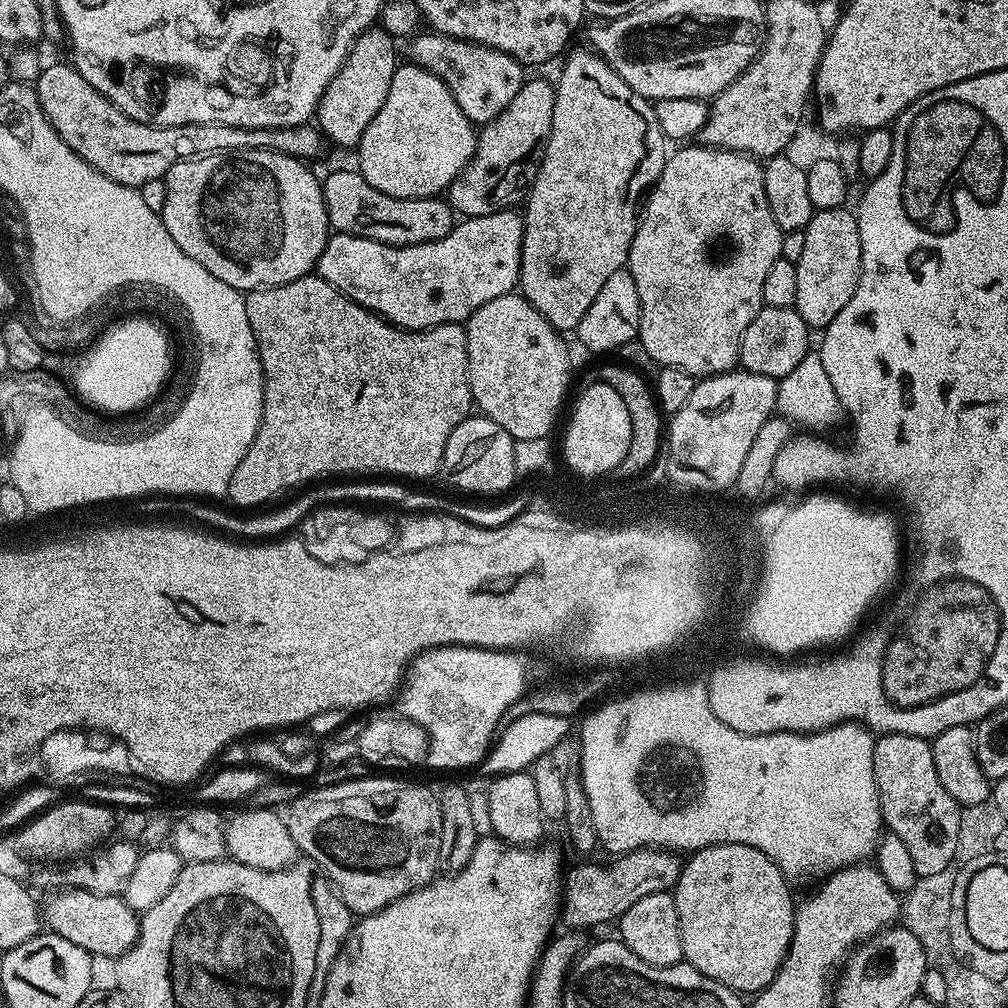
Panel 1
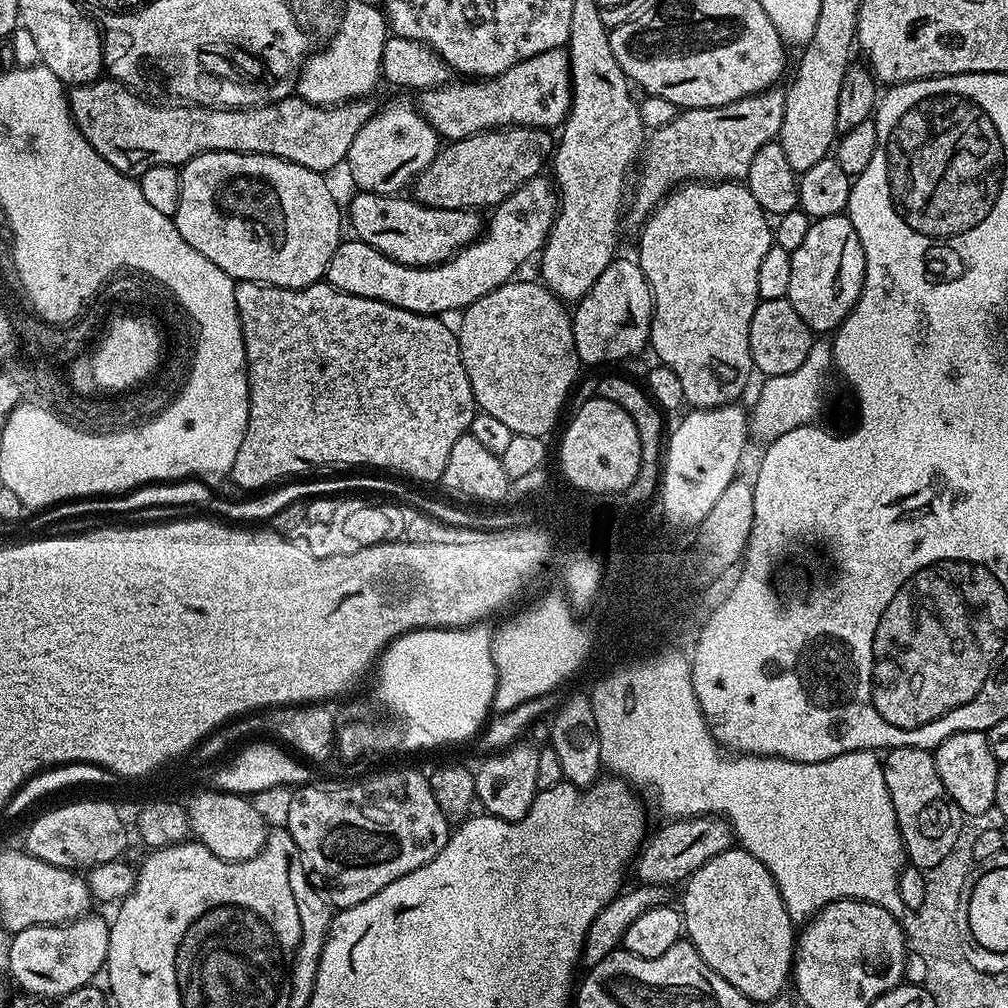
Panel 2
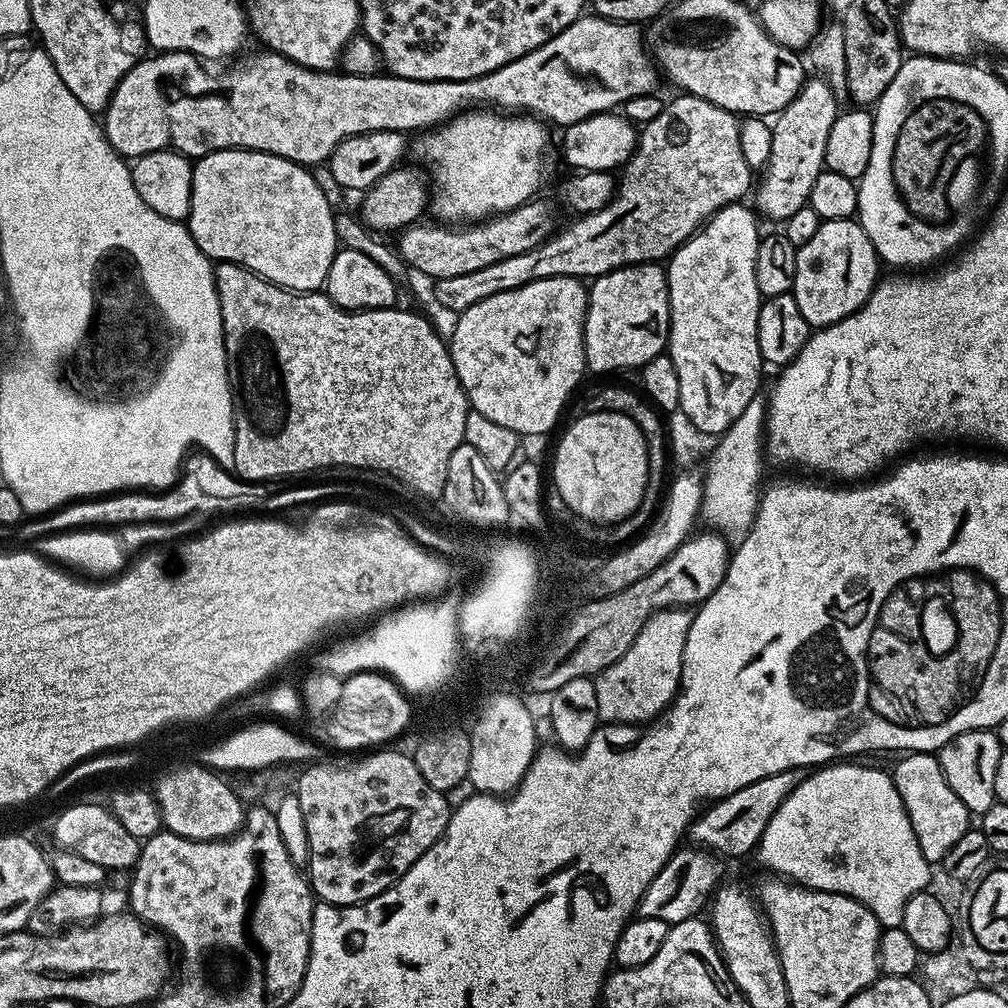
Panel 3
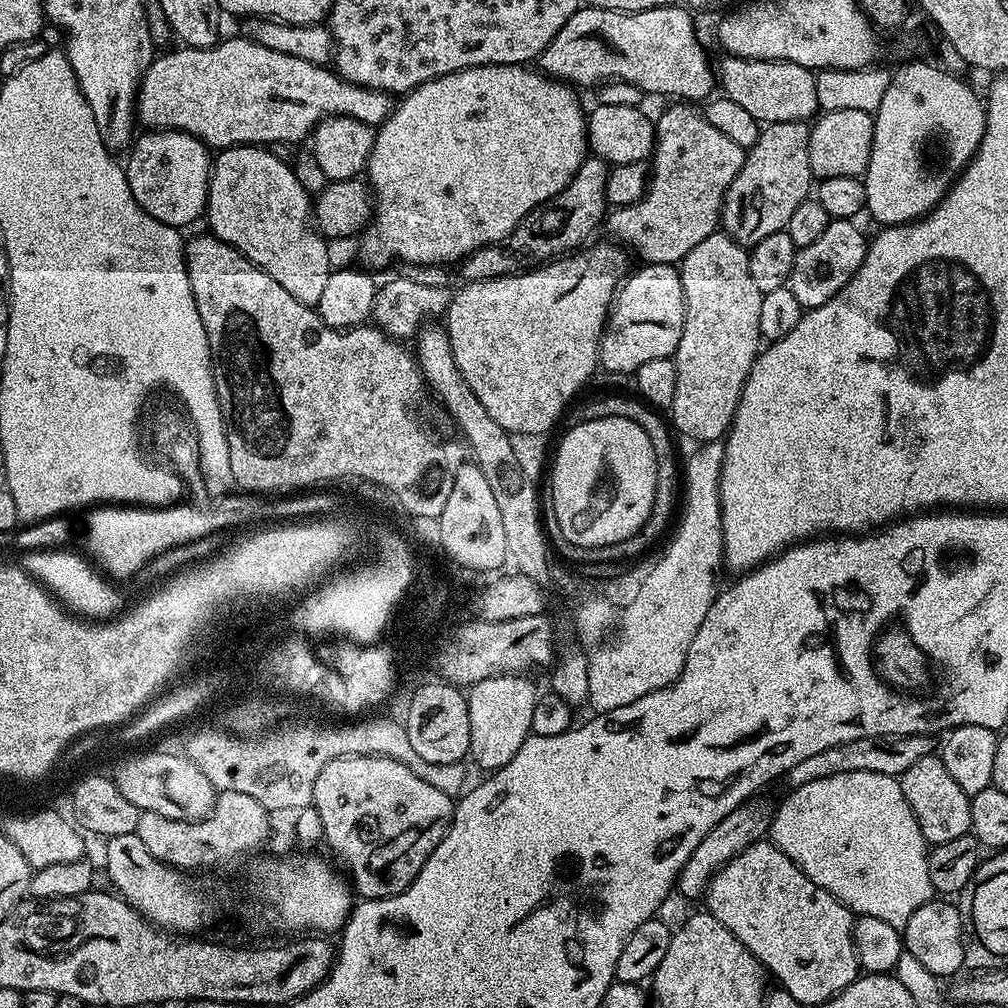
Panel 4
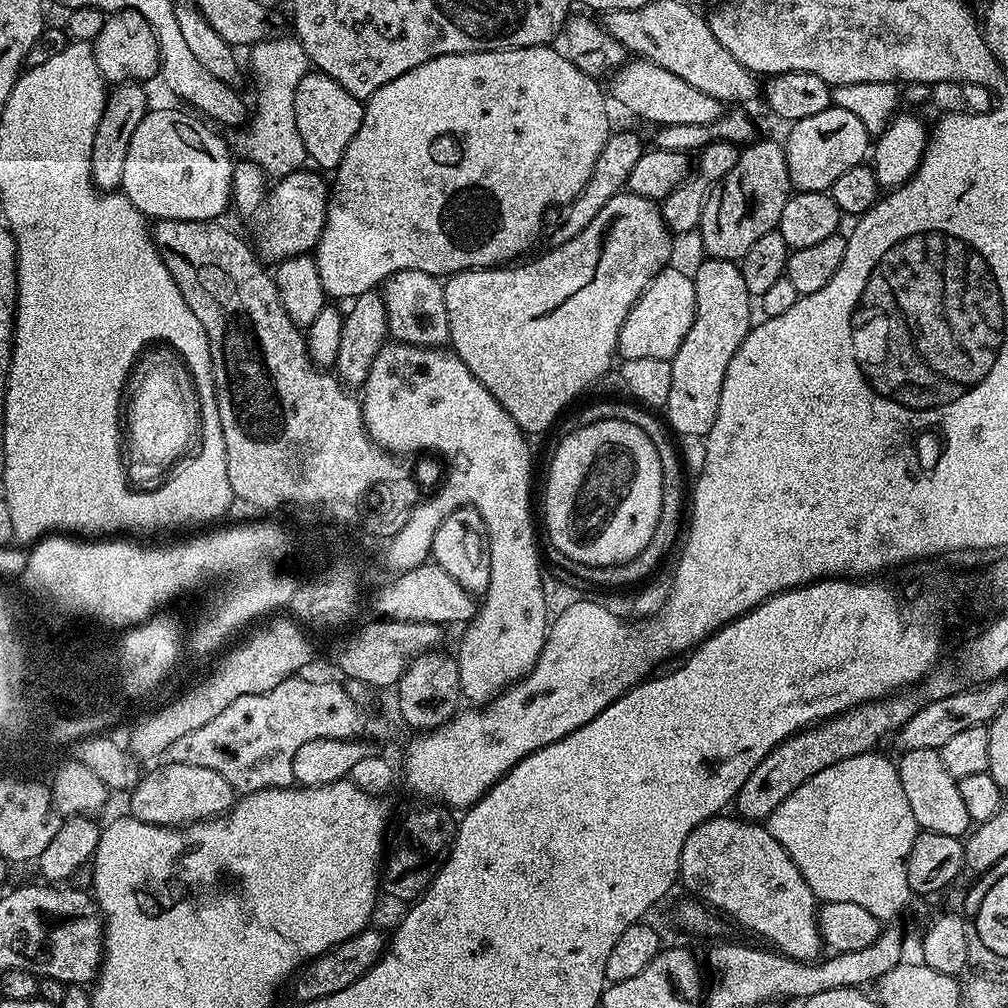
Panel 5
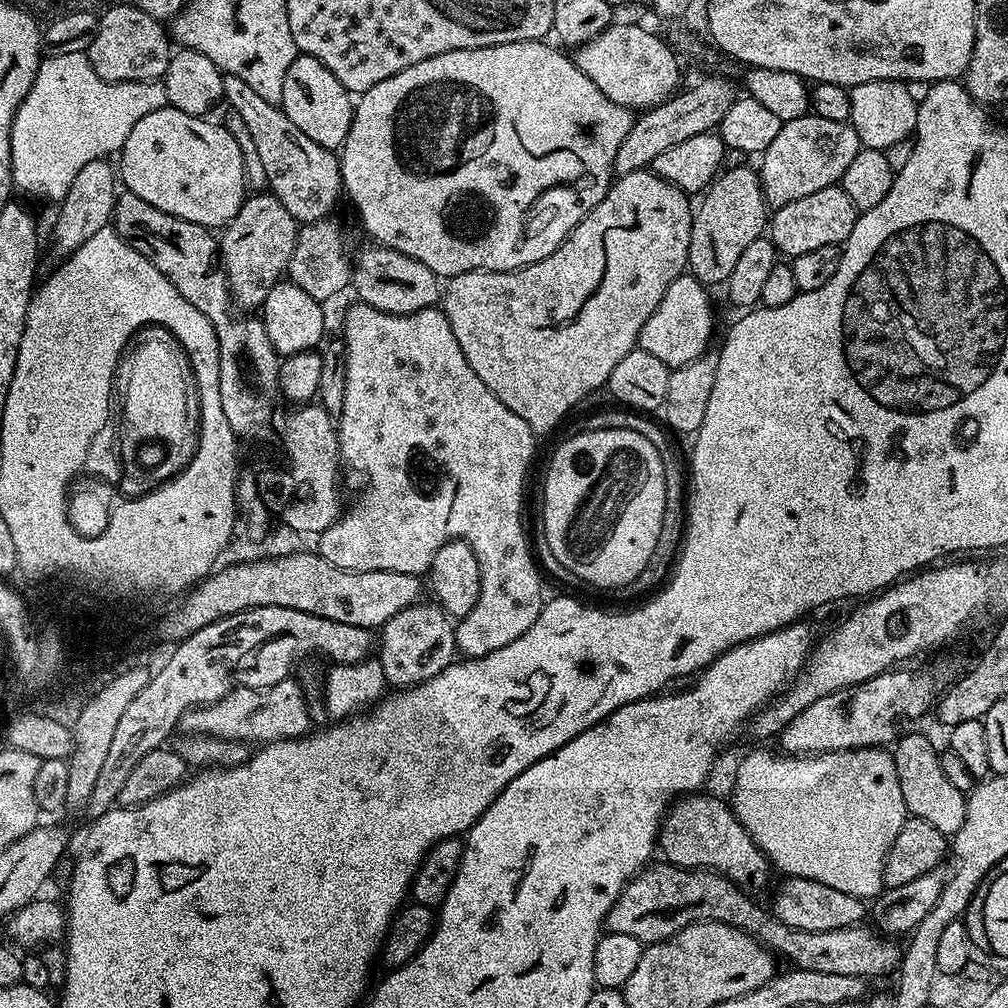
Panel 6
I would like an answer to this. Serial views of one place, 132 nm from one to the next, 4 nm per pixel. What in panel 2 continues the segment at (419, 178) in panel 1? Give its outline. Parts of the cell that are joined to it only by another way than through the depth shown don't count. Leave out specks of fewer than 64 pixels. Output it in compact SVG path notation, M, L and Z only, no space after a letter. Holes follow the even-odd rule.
M388 104L384 109L373 111L372 117L354 134L354 142L350 142L350 150L346 157L346 169L352 175L355 186L361 192L373 192L383 196L394 196L405 191L404 187L411 185L422 169L430 166L442 147L441 137L430 126L430 122L420 115L415 107L408 104Z

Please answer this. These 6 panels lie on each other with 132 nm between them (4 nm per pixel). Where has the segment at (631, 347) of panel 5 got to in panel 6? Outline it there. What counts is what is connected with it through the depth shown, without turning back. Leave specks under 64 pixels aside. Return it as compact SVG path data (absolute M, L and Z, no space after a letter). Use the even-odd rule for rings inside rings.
M691 274L674 278L674 282L666 286L666 294L662 294L658 310L646 318L638 347L646 354L654 354L654 358L670 370L686 366L686 362L694 362L694 358L704 355L709 351L711 344L708 343L712 340L712 300L708 292L705 284Z

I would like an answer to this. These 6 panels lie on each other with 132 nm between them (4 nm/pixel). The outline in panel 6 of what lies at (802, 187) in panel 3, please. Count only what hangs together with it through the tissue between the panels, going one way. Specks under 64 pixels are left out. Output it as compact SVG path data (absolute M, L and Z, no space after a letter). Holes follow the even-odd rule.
M748 166L721 171L699 200L692 213L687 271L705 286L723 285L746 246L765 235L770 205L764 199L759 175Z

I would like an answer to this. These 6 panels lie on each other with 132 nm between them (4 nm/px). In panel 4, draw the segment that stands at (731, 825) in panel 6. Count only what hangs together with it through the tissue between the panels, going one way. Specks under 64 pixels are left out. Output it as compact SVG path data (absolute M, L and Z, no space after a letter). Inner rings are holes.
M771 839L756 841L742 854L722 865L708 883L706 893L707 911L711 912L750 954L765 968L767 975L776 979L775 983L784 988L801 1006L819 1006L834 994L856 981L861 971L860 961L856 957L855 938L853 936L854 913L838 898L834 898L822 886L814 886L806 874Z

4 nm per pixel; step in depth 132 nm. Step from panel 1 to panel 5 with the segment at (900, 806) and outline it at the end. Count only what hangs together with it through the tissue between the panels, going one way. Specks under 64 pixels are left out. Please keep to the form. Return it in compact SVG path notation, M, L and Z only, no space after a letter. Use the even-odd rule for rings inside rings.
M910 750L899 757L898 767L902 778L902 790L906 790L906 799L910 801L910 811L916 819L917 829L963 837L973 827L970 814L962 803L962 794L958 794L956 780L942 766L942 758L937 750Z

